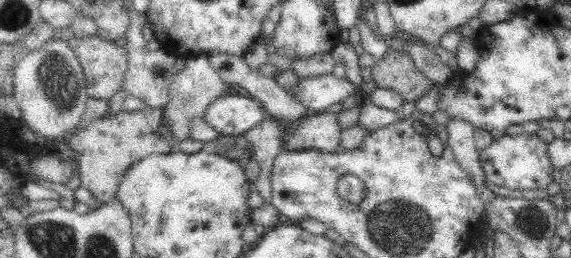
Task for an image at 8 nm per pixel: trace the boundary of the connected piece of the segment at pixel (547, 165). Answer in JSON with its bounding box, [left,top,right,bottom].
[478,134,555,191]

